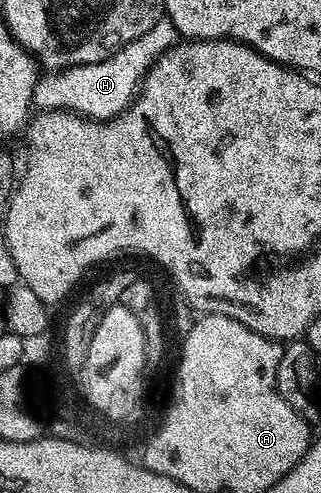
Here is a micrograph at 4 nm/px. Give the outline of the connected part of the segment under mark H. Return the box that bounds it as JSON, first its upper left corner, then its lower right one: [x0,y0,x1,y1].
[33,19,178,121]

